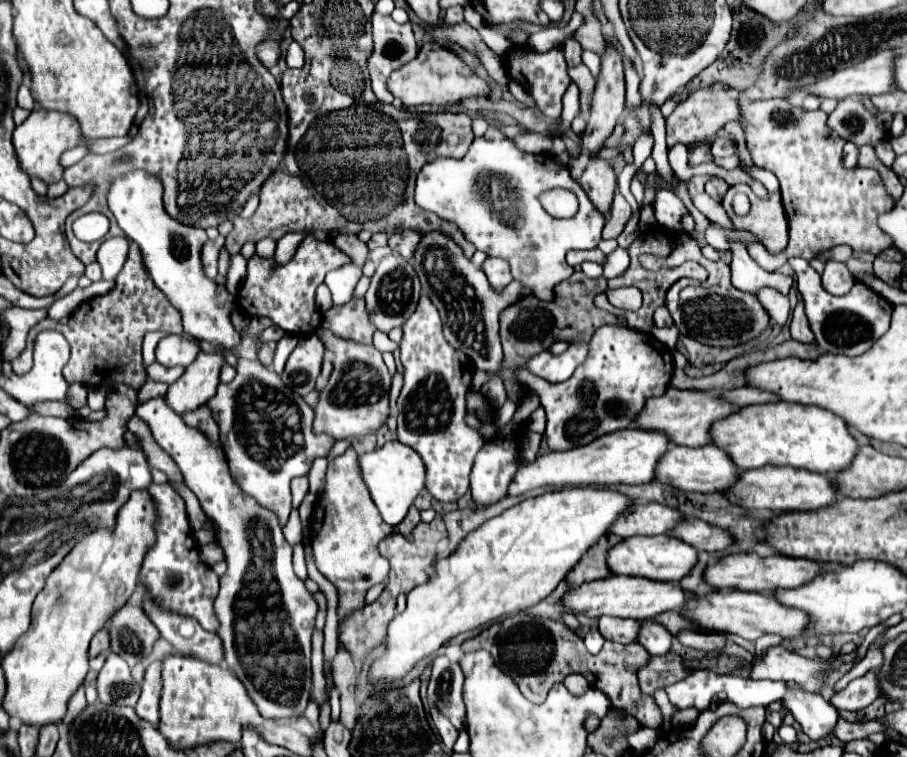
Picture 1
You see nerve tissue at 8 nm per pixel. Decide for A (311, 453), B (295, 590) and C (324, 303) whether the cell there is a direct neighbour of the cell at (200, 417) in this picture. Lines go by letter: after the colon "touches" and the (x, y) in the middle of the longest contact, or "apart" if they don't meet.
A: touches (214, 420)
B: touches (199, 429)
C: apart

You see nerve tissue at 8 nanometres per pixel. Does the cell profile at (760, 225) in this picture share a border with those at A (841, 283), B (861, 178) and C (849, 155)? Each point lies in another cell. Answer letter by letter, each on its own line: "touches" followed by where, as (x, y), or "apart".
A: apart
B: touches (788, 229)
C: apart

